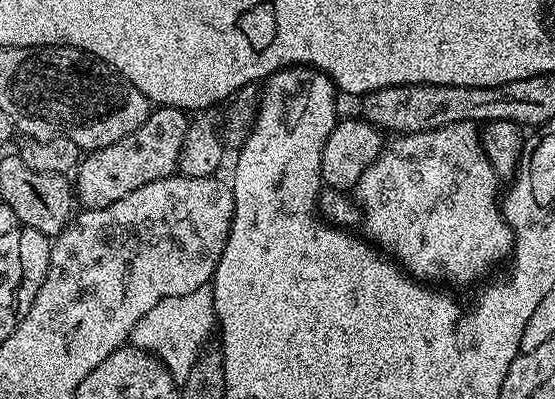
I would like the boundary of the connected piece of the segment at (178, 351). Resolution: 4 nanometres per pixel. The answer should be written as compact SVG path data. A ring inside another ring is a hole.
M205 284L192 290L192 294L180 294L176 298L164 298L163 300L155 299L152 310L148 310L148 314L144 314L144 318L140 318L136 326L132 326L129 343L135 348L142 348L152 353L153 356L157 356L158 361L170 371L175 381L181 382L188 378L188 374L192 374L192 366L196 366L198 357L204 348L202 343L209 338L210 331L213 333L215 328L214 289L210 284Z

